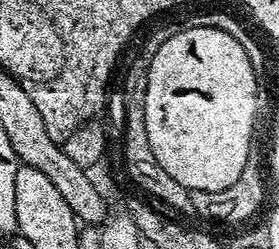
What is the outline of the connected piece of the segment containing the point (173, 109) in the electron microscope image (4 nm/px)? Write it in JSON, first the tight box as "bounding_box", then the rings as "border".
{"bounding_box":[146,25,256,192],"border":[[[188,25],[179,29],[159,49],[158,53],[152,55],[152,63],[149,66],[148,84],[146,85],[146,137],[150,137],[150,149],[154,149],[154,157],[158,157],[158,165],[178,181],[178,185],[186,185],[190,192],[194,190],[221,191],[241,176],[243,167],[246,165],[248,151],[254,146],[252,139],[252,126],[256,123],[256,71],[252,68],[254,59],[246,55],[242,45],[234,41],[226,32],[221,29],[210,27],[196,27]]]}

